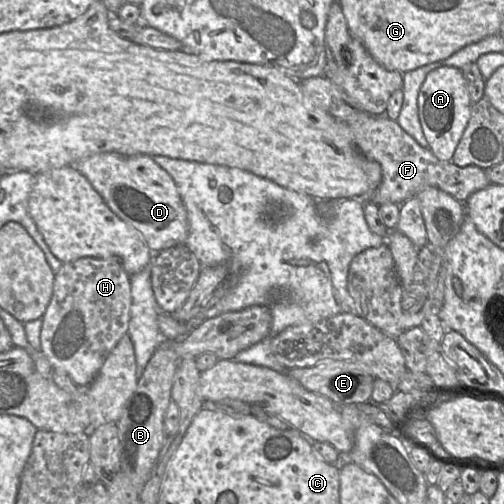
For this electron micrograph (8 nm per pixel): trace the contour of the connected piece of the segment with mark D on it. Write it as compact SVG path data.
M106 152L86 157L70 166L74 166L88 179L118 217L140 232L152 252L163 251L176 245L184 245L189 233L185 205L171 175L159 166L150 155L124 156L115 152Z

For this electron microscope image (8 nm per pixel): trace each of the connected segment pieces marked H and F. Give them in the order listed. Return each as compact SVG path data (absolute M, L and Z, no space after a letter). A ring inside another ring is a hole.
M82 257L63 263L55 275L52 298L42 317L40 350L53 368L61 368L82 389L87 388L119 340L128 333L131 318L130 275L118 258Z
M361 112L349 126L358 151L367 159L379 163L382 180L368 202L378 206L385 203L401 204L426 187L438 188L465 203L475 192L491 184L484 169L469 165L459 167L452 161L439 160L429 148L424 148L397 123L385 115L374 116Z

